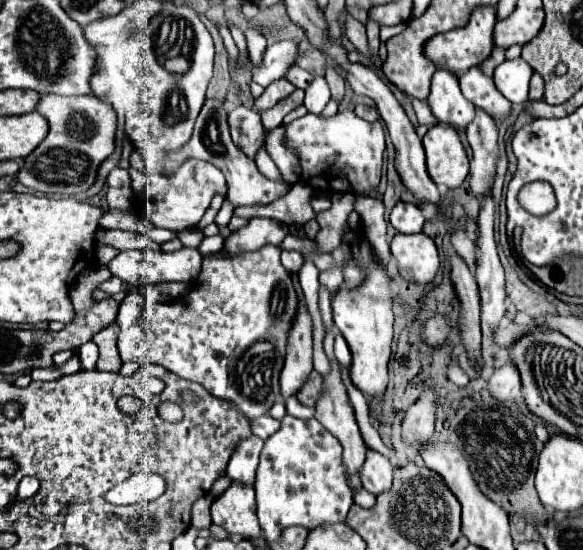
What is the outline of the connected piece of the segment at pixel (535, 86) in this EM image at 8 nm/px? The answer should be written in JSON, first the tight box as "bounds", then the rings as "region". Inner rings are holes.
{"bounds":[529,72,543,100],"region":[[[533,72],[533,76],[531,76],[529,100],[543,100],[543,78],[537,72]]]}

